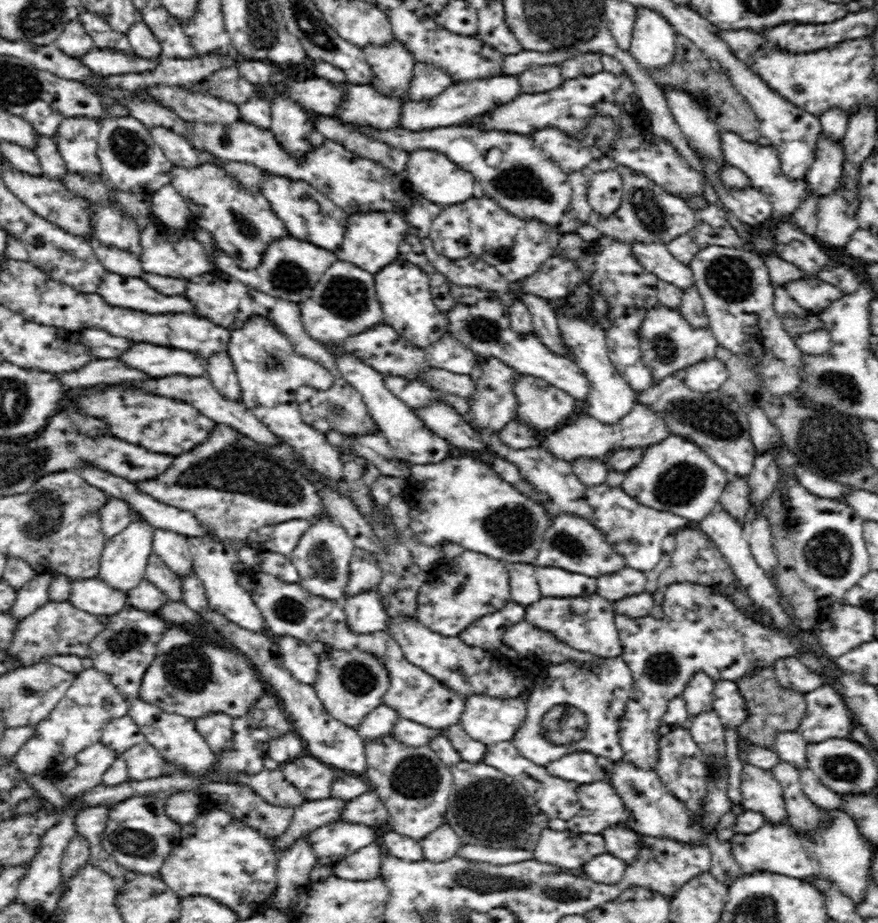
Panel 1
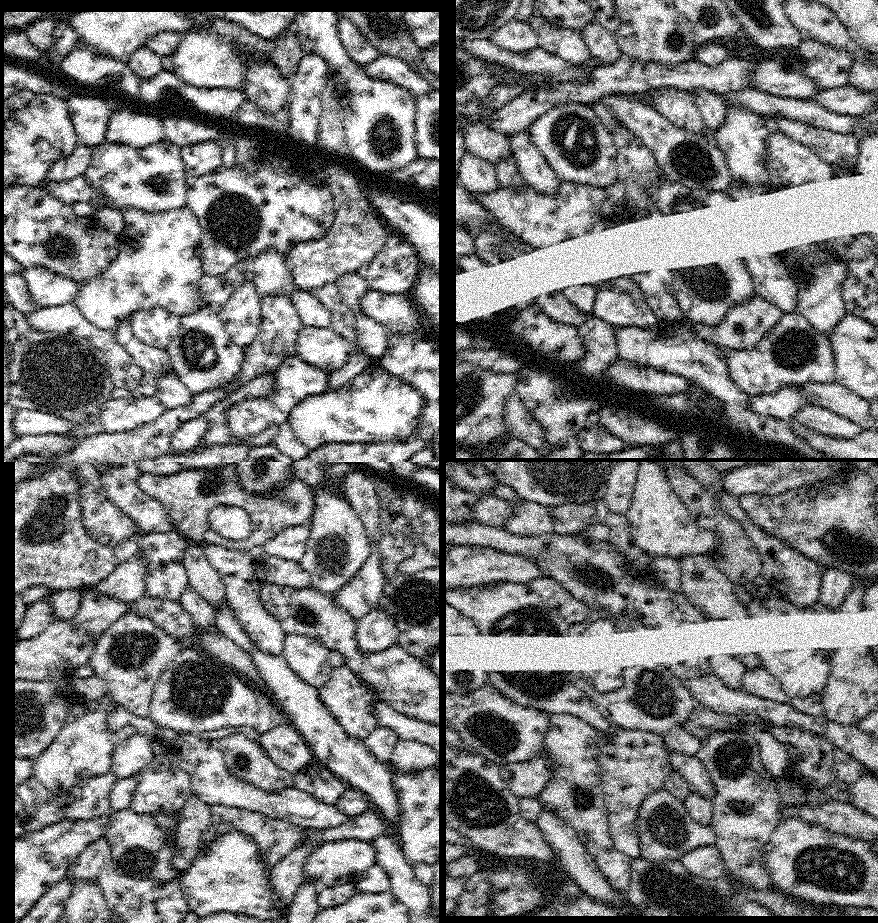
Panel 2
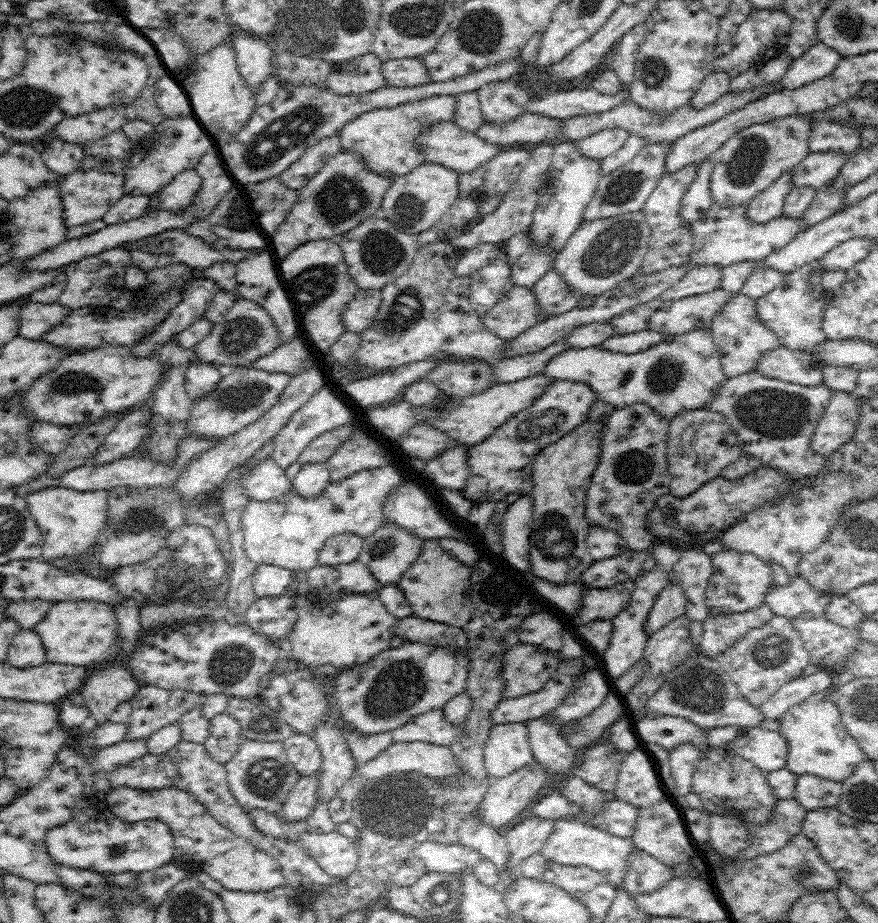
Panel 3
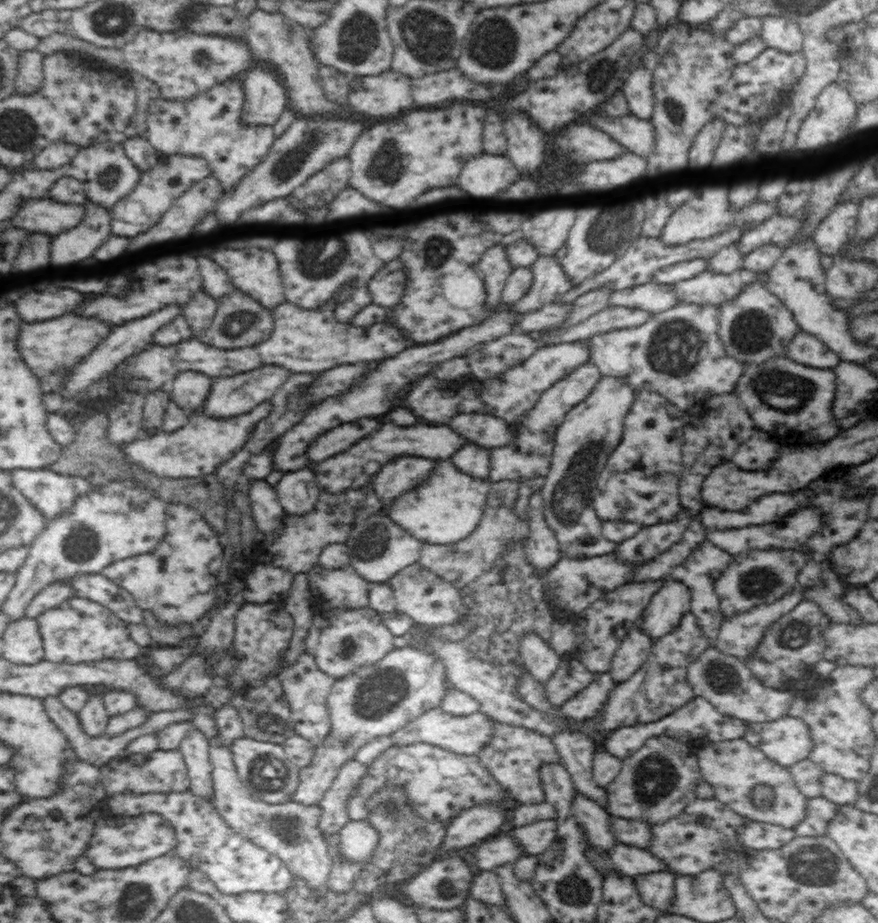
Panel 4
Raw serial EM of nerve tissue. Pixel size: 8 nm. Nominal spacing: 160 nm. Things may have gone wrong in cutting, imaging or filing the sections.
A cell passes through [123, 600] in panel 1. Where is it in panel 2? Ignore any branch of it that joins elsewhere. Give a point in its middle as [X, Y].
[97, 613]

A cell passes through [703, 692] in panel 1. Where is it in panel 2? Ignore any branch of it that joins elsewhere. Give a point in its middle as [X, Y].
[272, 275]

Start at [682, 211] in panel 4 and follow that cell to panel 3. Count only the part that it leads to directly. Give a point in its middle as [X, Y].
[722, 237]

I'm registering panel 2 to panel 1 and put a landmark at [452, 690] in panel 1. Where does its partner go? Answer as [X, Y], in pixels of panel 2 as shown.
[25, 246]

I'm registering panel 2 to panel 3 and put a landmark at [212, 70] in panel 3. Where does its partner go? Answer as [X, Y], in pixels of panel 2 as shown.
[660, 508]

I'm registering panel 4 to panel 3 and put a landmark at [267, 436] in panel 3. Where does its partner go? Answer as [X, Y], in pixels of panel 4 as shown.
[248, 434]

